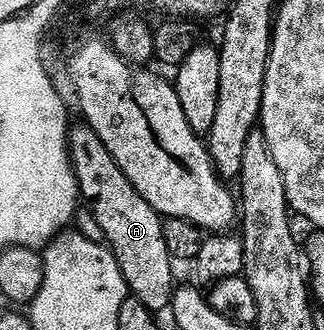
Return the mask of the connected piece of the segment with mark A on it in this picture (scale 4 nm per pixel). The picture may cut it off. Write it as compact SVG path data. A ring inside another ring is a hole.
M79 123L67 134L70 161L79 183L81 196L92 203L90 209L97 221L99 232L110 242L112 258L122 272L127 288L145 301L155 313L166 311L171 302L170 265L171 246L163 216L127 179L118 162L87 123Z

